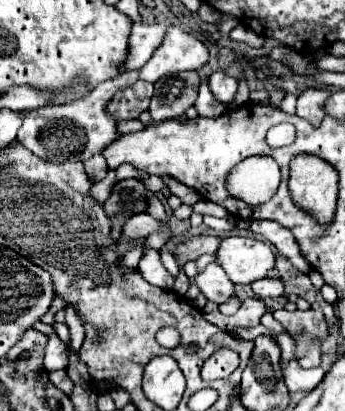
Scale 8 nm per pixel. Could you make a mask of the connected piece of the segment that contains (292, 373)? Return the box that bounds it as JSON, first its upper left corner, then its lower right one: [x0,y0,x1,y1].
[283,359,325,393]

